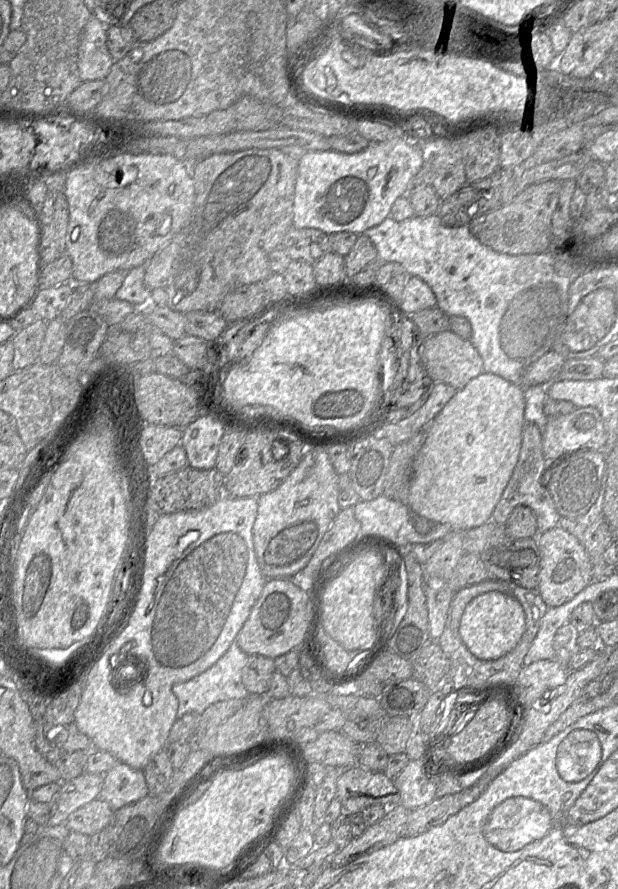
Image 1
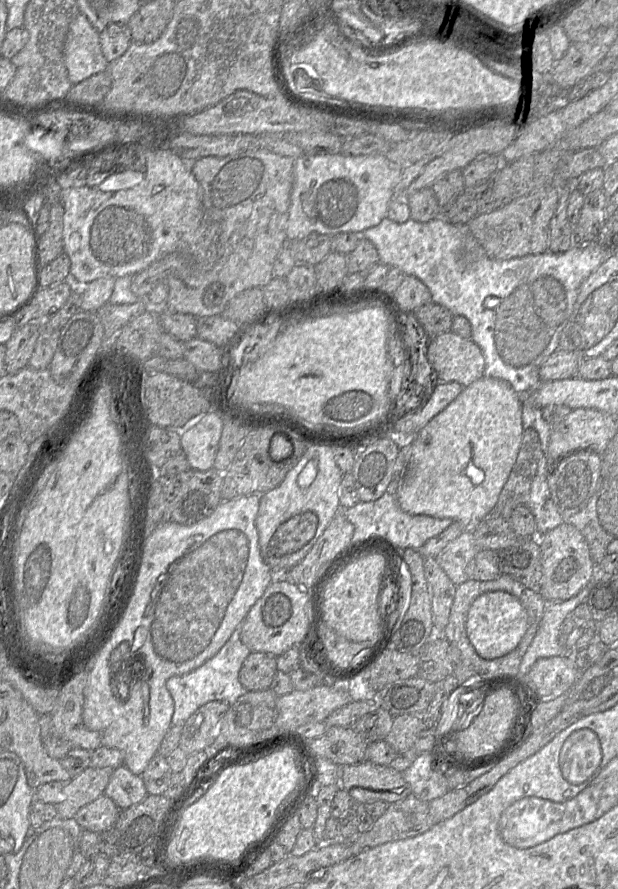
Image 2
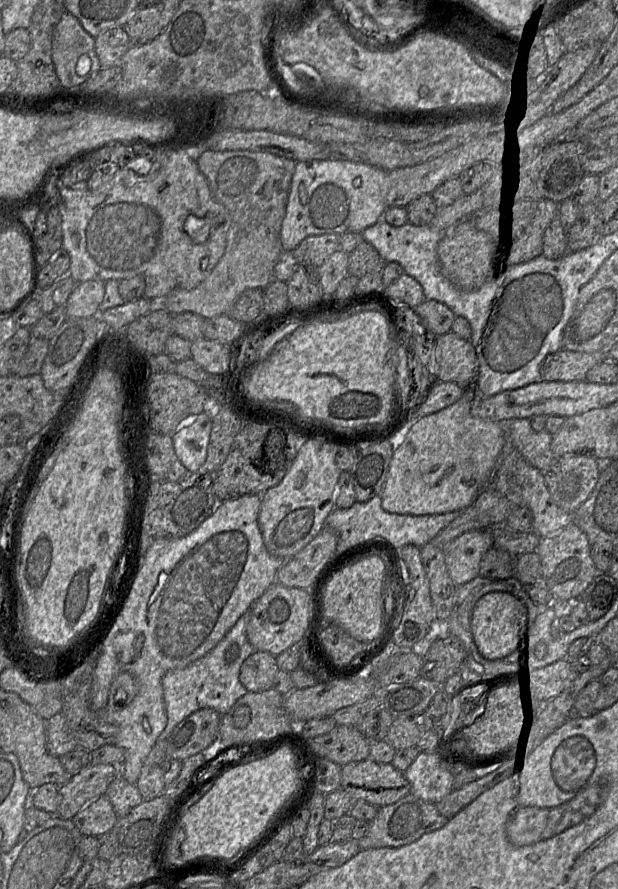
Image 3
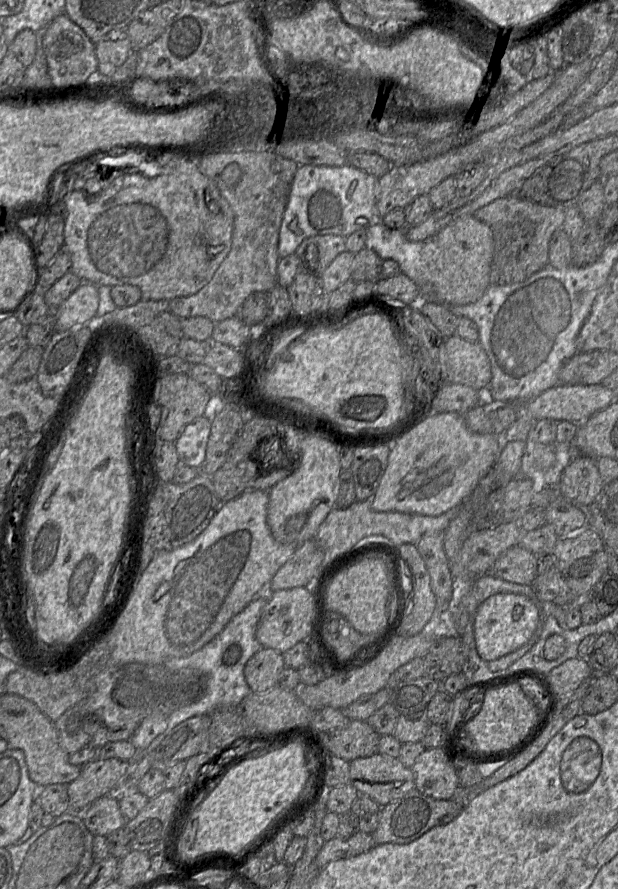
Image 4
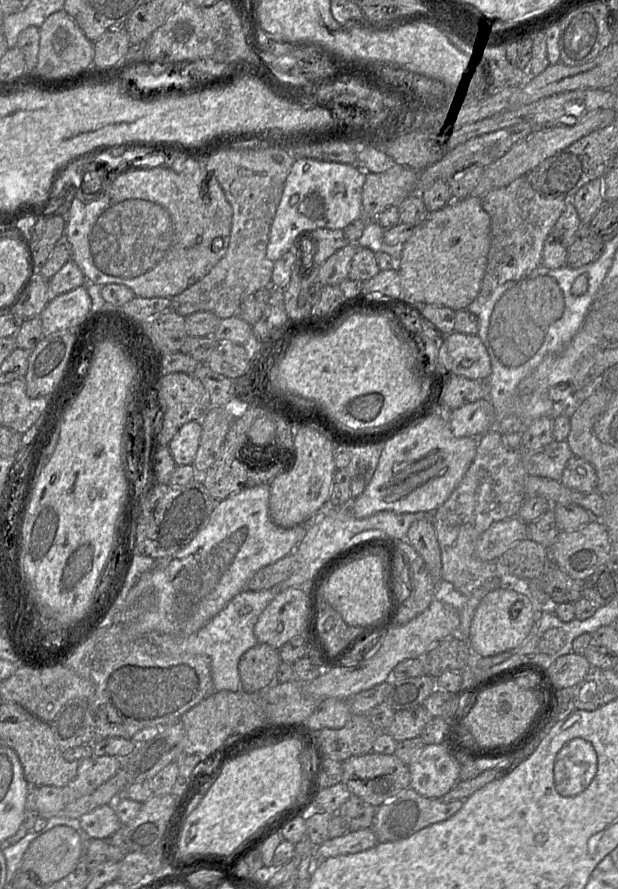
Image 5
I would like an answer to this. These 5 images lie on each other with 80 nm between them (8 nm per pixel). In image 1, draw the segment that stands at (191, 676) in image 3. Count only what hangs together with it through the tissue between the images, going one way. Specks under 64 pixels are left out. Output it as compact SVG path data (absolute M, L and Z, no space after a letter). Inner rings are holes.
M237 643L230 645L227 651L208 669L197 676L175 683L172 691L178 699L177 719L186 713L200 715L210 705L224 700L248 698L249 693L242 683L242 669L244 668L249 655L240 649Z

